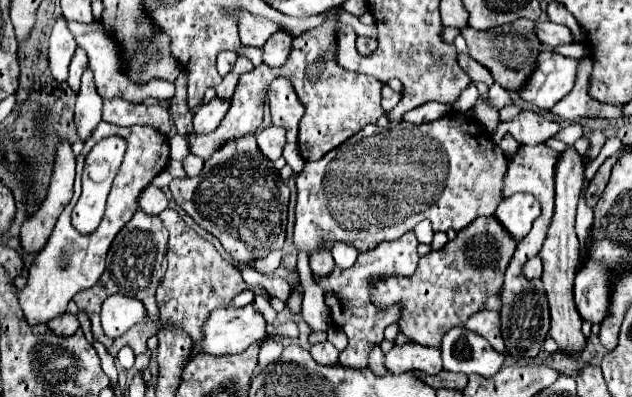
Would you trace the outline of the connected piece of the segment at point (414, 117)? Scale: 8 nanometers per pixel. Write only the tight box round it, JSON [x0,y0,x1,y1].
[403,102,451,124]

